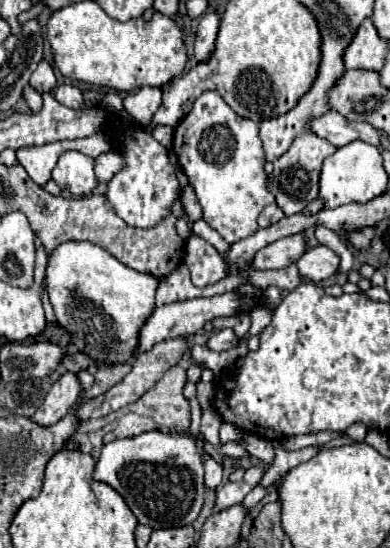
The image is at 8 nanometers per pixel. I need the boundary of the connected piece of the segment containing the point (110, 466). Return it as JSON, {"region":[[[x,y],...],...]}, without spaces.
{"region":[[[151,430],[143,432],[135,438],[123,438],[123,440],[113,440],[103,446],[103,452],[97,460],[93,478],[99,482],[105,482],[113,486],[131,512],[137,516],[139,524],[151,526],[153,530],[159,528],[175,528],[175,526],[189,526],[201,512],[203,506],[203,496],[205,496],[205,484],[203,484],[203,436],[191,436],[189,432],[161,432],[161,430]]]}

